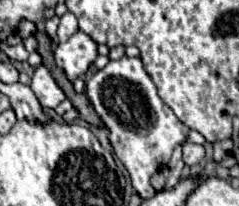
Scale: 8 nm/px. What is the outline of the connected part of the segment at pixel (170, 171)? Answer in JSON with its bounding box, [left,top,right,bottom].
[162,145,184,190]

